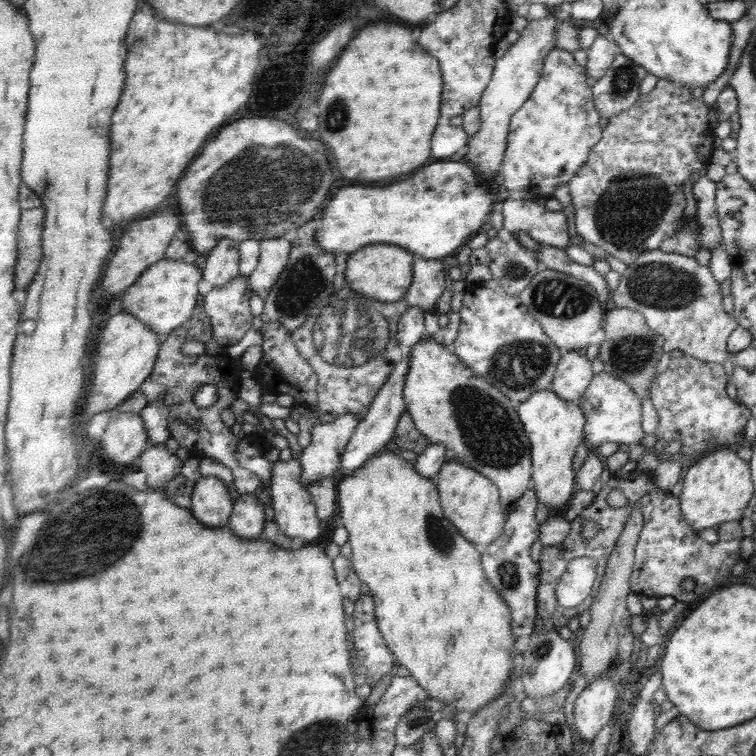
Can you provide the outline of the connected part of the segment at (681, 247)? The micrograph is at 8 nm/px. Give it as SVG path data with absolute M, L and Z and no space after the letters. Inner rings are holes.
M696 216L682 217L676 233L662 241L658 250L662 250L666 255L676 252L676 254L694 258L696 252L701 249L698 245L698 242L700 242L698 238L700 238L700 225Z

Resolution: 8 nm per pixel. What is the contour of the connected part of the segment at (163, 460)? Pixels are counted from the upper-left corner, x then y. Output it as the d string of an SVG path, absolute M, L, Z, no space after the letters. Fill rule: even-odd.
M158 444L144 451L140 470L148 474L151 489L164 491L169 482L183 474L184 465L176 454L168 450L166 444Z

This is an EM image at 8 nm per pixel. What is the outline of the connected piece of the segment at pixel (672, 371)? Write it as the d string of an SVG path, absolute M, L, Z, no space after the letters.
M680 350L670 353L670 359L666 371L660 373L650 387L650 398L659 418L658 429L655 431L659 445L664 445L666 442L680 442L682 447L678 455L684 454L694 459L695 456L716 450L718 446L735 449L746 441L744 428L746 428L746 422L752 417L751 412L746 405L735 402L731 398L730 379L723 365L693 358Z

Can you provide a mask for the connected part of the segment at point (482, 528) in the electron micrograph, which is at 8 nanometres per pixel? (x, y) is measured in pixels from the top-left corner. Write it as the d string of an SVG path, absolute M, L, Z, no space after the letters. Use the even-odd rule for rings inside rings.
M455 458L444 464L436 482L445 513L467 539L484 549L500 538L507 520L504 520L504 510L500 506L499 488L496 488L496 483L491 478Z

